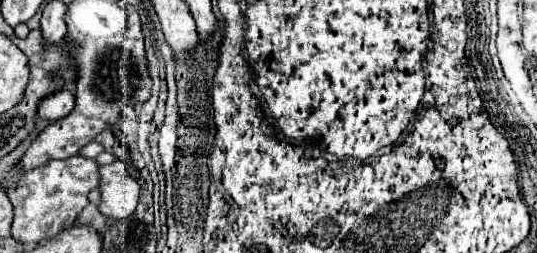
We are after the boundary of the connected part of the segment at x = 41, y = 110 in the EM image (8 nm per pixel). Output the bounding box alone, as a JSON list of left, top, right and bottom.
[38,89,74,121]

